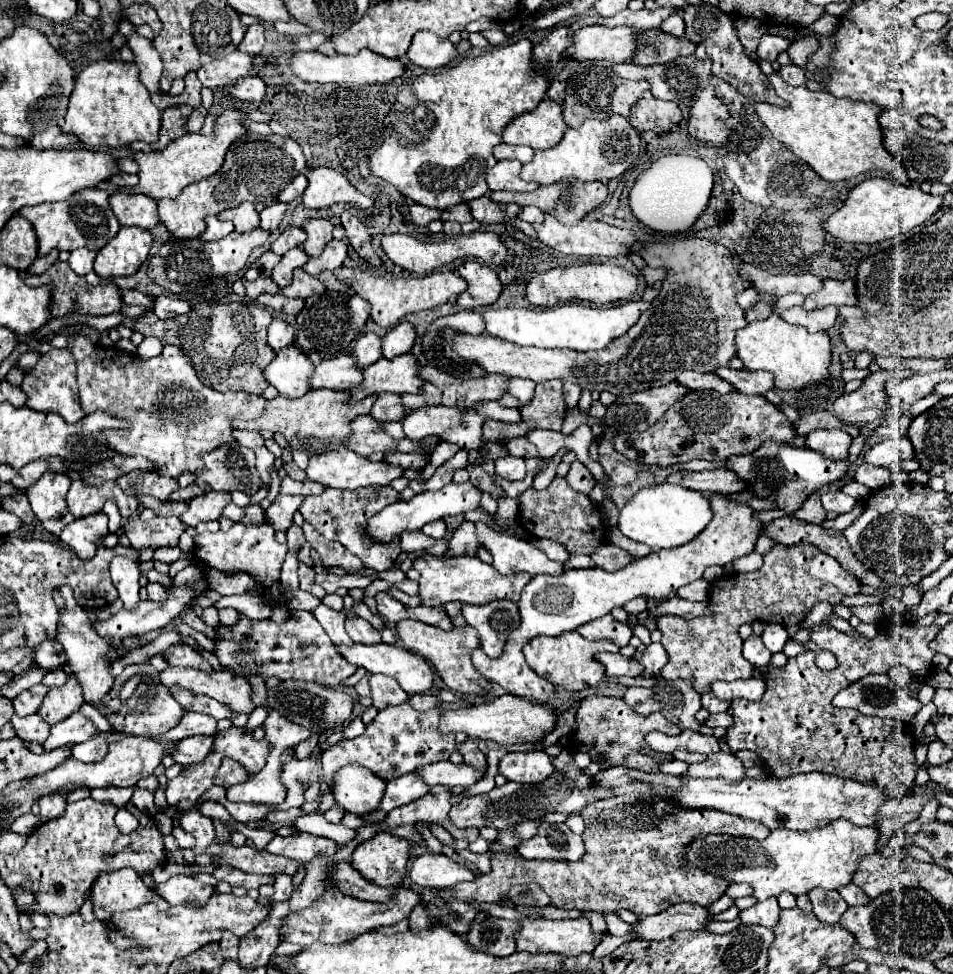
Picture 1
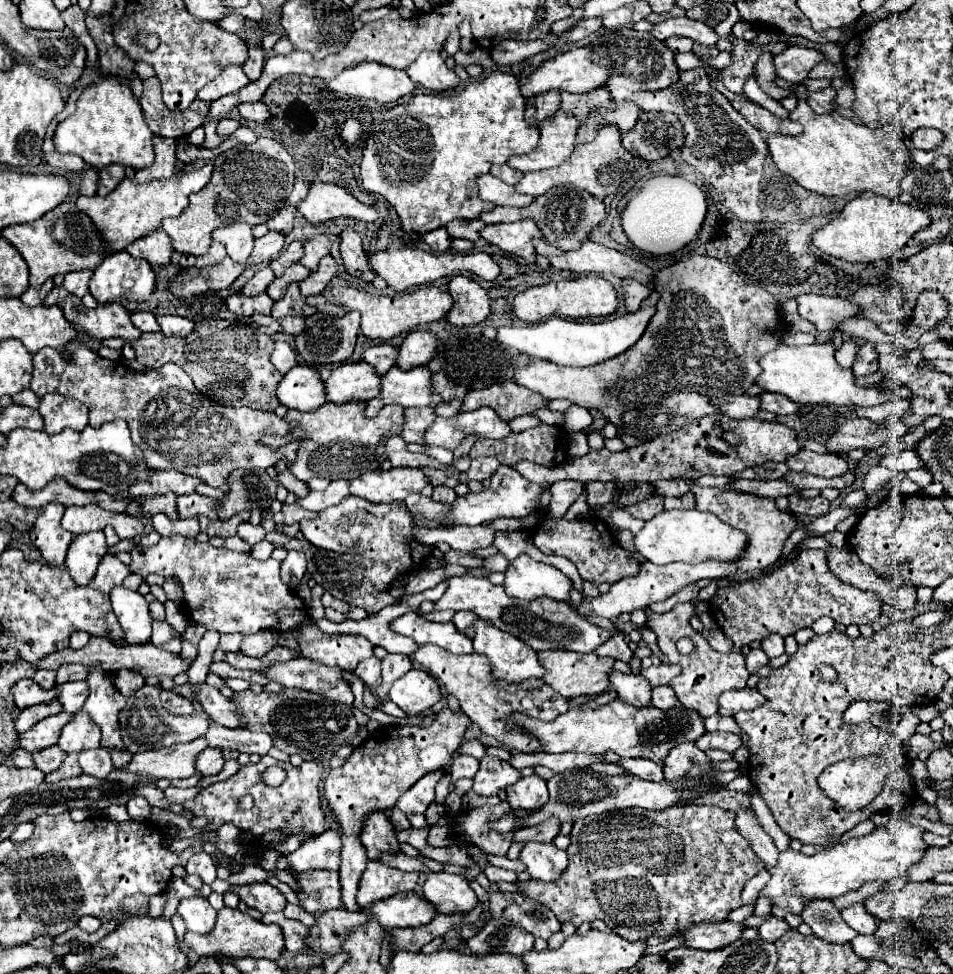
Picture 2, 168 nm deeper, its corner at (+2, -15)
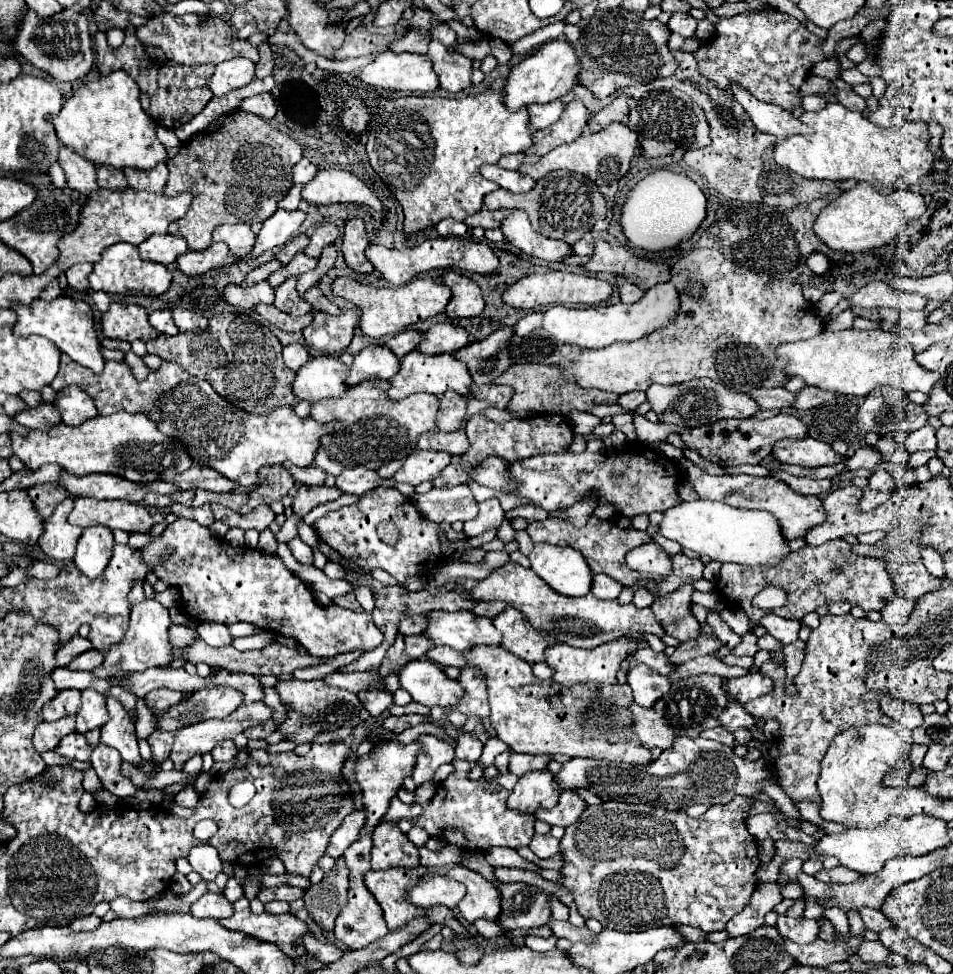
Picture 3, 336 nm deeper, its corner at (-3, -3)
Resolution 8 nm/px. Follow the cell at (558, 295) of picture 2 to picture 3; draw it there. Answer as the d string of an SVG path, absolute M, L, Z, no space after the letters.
M546 272L546 274L528 274L520 278L516 284L508 286L502 294L504 302L512 308L524 310L540 310L552 304L574 304L574 306L598 306L612 296L612 284L608 280L600 280L594 276L572 274L572 272Z

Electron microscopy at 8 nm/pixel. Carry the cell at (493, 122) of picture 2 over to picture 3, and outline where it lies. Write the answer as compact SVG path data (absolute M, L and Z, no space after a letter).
M492 86L464 98L402 96L390 100L378 116L370 118L366 130L366 154L374 172L382 176L384 184L404 208L404 232L418 232L428 226L436 226L448 216L460 220L478 212L482 206L482 198L488 192L498 190L498 184L484 180L478 174L478 168L482 164L496 164L504 154L526 152L534 144L532 134L534 130L530 128L528 110L522 108L510 112L502 100L502 90L496 90Z

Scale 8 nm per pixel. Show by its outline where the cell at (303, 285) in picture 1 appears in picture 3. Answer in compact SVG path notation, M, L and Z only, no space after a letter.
M288 278L284 284L280 284L276 288L274 306L282 312L292 314L292 316L302 316L302 314L308 314L312 310L312 306L296 290L296 278Z

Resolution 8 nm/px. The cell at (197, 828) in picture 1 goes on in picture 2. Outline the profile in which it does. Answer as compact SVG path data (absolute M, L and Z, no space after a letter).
M201 852L201 854L195 854L189 862L187 862L187 866L185 866L185 870L187 870L187 874L197 874L197 876L201 876L201 880L203 880L203 884L213 884L213 880L217 878L217 868L215 868L215 864L213 864L213 860L211 860L211 856L207 854L207 852Z

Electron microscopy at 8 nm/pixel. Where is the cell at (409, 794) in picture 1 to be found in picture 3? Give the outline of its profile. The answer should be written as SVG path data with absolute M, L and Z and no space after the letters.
M422 734L420 742L422 742L424 748L418 754L418 762L416 762L414 772L412 772L412 778L414 778L416 786L422 786L424 782L432 780L434 772L442 764L454 760L454 746L450 746L448 742L438 740L436 736L430 736L430 734Z

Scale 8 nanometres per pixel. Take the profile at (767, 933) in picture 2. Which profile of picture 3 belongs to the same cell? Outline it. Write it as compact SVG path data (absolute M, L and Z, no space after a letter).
M786 914L778 916L776 928L778 928L778 932L782 936L786 936L786 938L790 938L794 942L800 942L800 944L812 942L818 936L818 922L816 920L806 920L806 918L792 920Z

